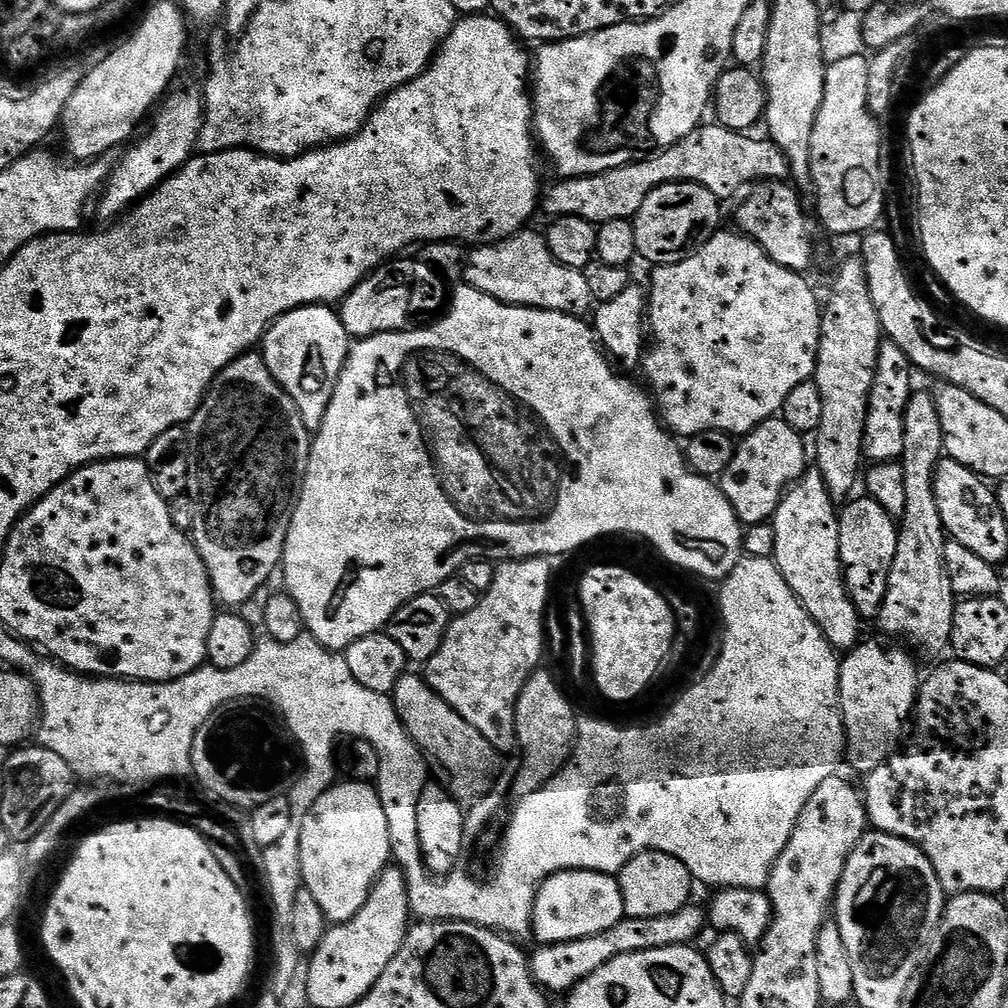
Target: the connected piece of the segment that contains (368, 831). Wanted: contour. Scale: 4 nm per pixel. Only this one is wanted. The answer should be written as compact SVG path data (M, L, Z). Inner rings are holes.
M355 778L349 781L349 784L336 782L326 789L314 806L310 806L310 814L306 814L306 818L300 823L300 878L303 887L314 894L314 902L322 906L322 914L333 925L352 920L354 914L358 914L358 910L366 906L366 898L371 894L376 880L392 860L390 830L379 791L371 783Z

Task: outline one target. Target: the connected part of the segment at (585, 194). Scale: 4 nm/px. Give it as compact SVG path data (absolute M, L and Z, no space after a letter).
M719 122L711 123L705 123L696 128L689 136L682 138L682 142L669 148L661 148L659 152L635 160L633 164L618 166L614 170L606 170L593 176L561 179L556 182L560 184L554 185L549 192L547 189L543 193L542 212L545 212L548 218L557 216L586 218L591 224L599 226L611 220L632 220L645 198L655 188L661 188L664 184L697 184L710 190L710 194L714 194L717 200L727 202L731 196L739 197L741 195L740 187L743 184L752 186L757 182L784 182L789 179L788 159L784 157L784 151L771 138L755 140L755 135L723 128Z

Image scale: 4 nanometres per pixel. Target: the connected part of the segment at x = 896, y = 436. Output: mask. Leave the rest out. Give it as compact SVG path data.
M885 339L878 350L878 366L874 374L874 386L868 399L866 430L864 431L864 460L872 464L890 464L899 461L906 439L904 415L914 391L914 369L910 358L898 350L893 340Z

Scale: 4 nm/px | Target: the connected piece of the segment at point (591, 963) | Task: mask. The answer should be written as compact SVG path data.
M692 902L674 914L662 914L658 918L625 916L614 926L610 926L610 930L602 930L602 934L594 934L590 938L578 938L557 944L540 944L537 952L533 951L530 956L532 977L545 993L567 994L577 988L590 974L594 974L594 970L602 970L602 966L606 966L606 962L610 962L616 956L655 948L669 948L675 944L691 945L692 939L703 930L704 924L706 928L705 909L695 908L695 903Z

